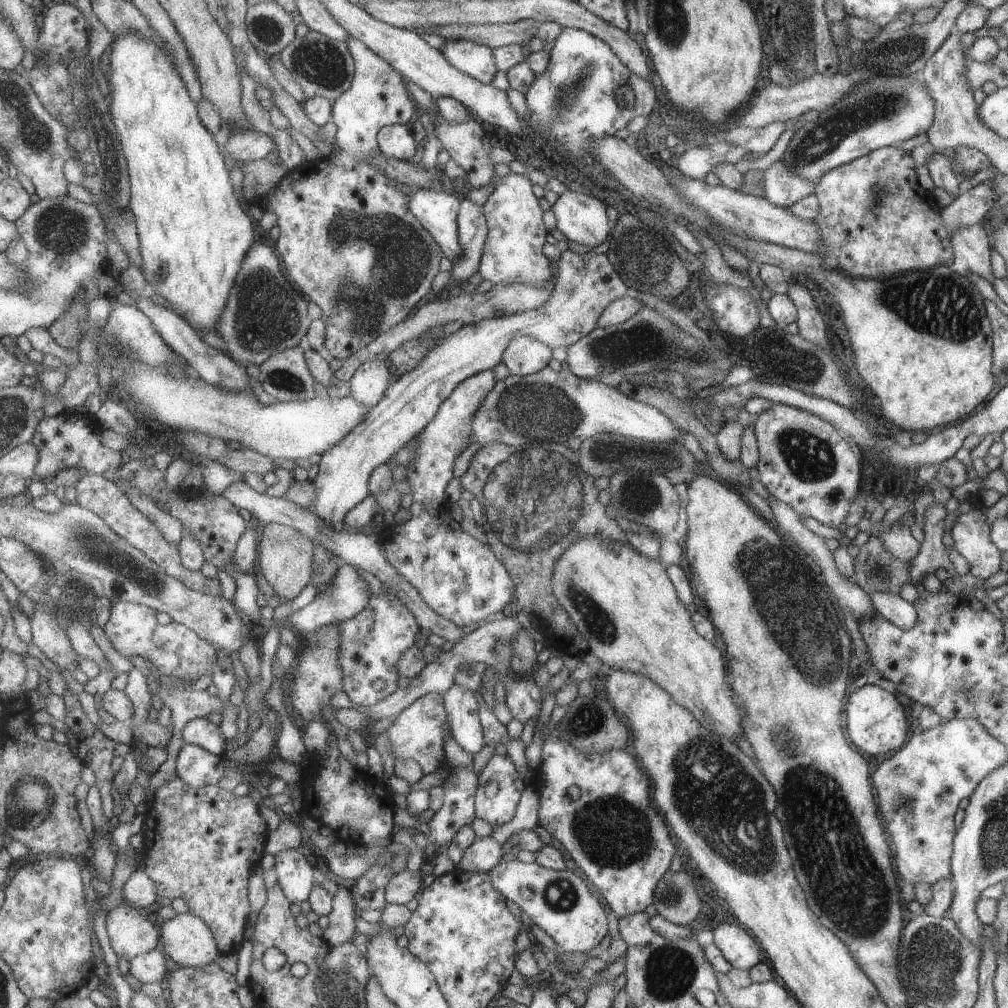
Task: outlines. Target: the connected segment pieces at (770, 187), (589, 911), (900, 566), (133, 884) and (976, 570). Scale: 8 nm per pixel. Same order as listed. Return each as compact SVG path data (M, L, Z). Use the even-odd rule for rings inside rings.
M781 160L773 162L763 172L763 197L778 207L789 208L803 197L814 194L816 183L788 171Z
M516 859L514 861L503 860L491 872L493 884L495 888L504 894L508 900L519 906L524 914L529 916L529 922L539 926L547 935L549 935L558 944L558 947L567 953L585 953L591 948L595 948L601 938L607 934L607 916L605 910L599 902L599 898L595 898L595 892L587 881L581 879L579 874L575 874L573 868L566 871L558 871L548 869L539 863L524 863ZM527 888L532 892L532 897L525 898L521 894L521 890Z
M869 536L854 558L852 582L865 594L898 594L901 586L912 578L908 562L893 558L877 536Z
M136 869L123 886L125 901L138 910L148 911L156 908L160 900L157 883L146 871Z
M976 500L969 512L960 513L950 530L956 550L969 564L969 573L985 580L999 570L1000 552L989 539L990 524L985 521L987 508Z

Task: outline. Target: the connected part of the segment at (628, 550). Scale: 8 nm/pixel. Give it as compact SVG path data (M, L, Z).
M585 535L576 540L552 574L555 596L565 607L587 643L587 652L607 664L613 671L629 671L650 678L707 730L715 731L729 740L741 732L741 714L725 682L723 656L715 646L695 632L685 605L677 598L676 590L666 573L666 567L658 560L643 556L627 543L613 539Z

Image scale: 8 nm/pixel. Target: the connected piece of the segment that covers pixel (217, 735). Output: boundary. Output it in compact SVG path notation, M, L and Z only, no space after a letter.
M205 717L190 720L181 734L185 744L197 745L217 756L225 756L223 750L228 740L222 728L212 720Z

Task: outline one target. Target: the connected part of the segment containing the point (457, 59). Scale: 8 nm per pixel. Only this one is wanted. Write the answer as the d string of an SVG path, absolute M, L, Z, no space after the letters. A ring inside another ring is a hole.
M467 39L446 40L439 49L448 61L483 84L492 84L500 72L494 49Z

